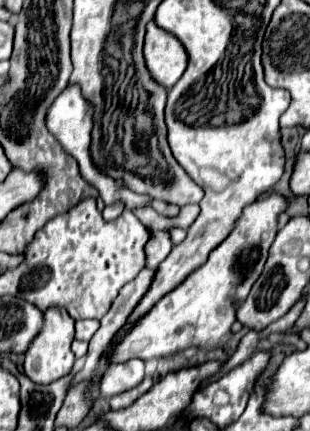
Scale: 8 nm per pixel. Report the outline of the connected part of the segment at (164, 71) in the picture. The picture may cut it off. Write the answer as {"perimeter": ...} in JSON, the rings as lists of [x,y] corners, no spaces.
{"perimeter":[[[154,22],[146,26],[144,58],[150,76],[166,90],[180,80],[188,66],[188,52],[182,42],[170,32],[158,28]]]}

